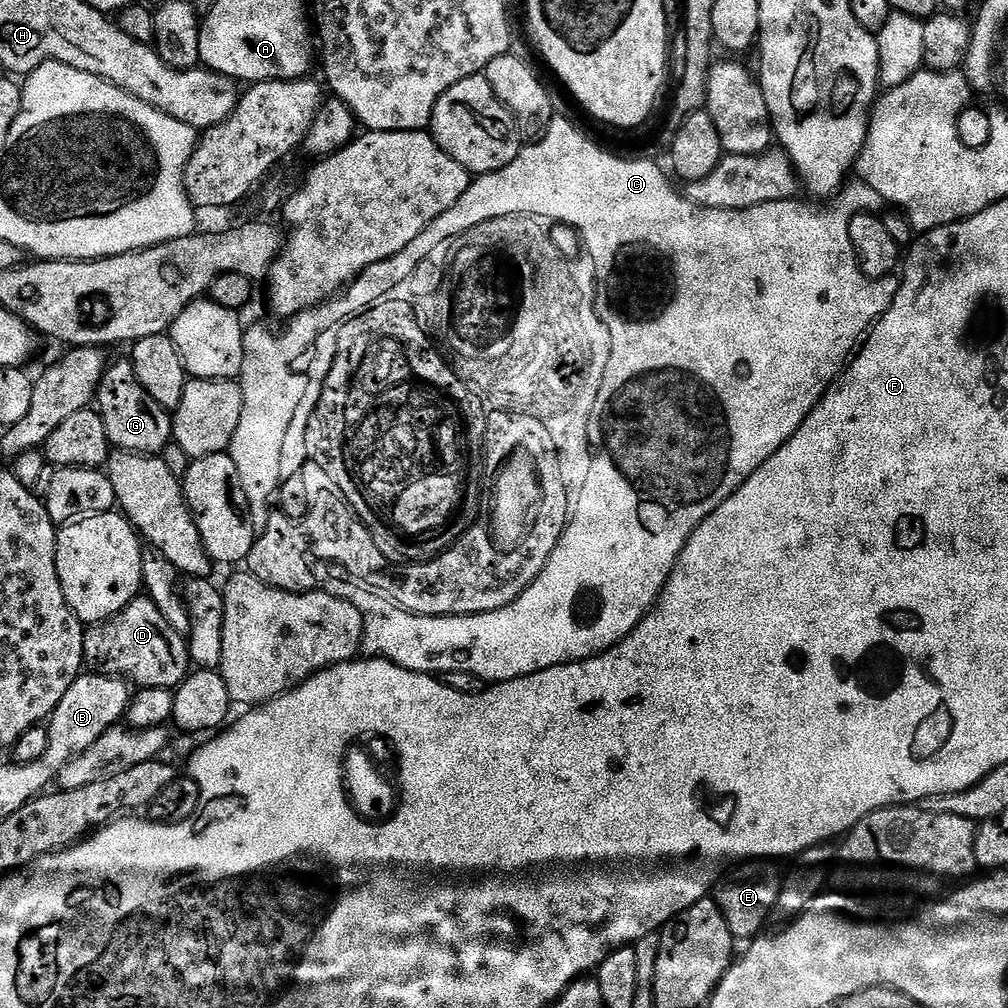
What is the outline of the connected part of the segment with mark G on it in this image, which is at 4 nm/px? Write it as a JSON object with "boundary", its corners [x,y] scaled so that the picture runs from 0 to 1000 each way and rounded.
{"boundary":[[[130,356],[115,357],[104,364],[93,401],[103,416],[107,439],[112,445],[153,452],[162,449],[164,442],[171,437],[168,406],[157,403],[157,399],[153,399],[153,395],[141,387],[141,379],[137,379],[137,371],[133,371]]]}

